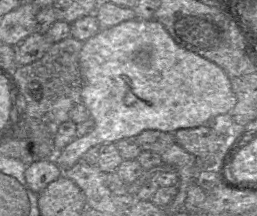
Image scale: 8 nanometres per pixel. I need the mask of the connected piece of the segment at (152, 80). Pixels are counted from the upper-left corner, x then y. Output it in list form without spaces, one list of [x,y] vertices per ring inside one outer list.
[[[134,19],[124,21],[108,29],[100,29],[96,35],[83,42],[80,52],[80,67],[82,74],[81,103],[85,105],[90,113],[90,118],[94,120],[95,129],[85,136],[78,136],[62,151],[58,151],[55,154],[53,160],[62,170],[66,170],[78,163],[82,155],[93,146],[101,146],[104,143],[117,143],[125,138],[136,138],[139,134],[146,130],[157,130],[174,134],[180,129],[195,128],[206,125],[207,121],[211,117],[230,113],[237,103],[237,97],[232,88],[231,78],[226,74],[226,72],[214,62],[181,47],[175,42],[165,27],[154,19]]]

